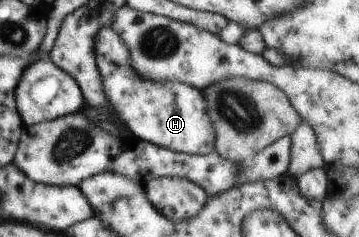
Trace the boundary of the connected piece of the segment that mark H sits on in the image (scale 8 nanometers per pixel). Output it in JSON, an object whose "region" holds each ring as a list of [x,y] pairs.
{"region":[[[101,27],[99,35],[95,37],[95,57],[97,57],[97,67],[103,79],[103,91],[107,95],[107,101],[115,109],[115,113],[134,136],[142,141],[187,154],[206,155],[214,152],[215,129],[207,114],[204,94],[201,90],[181,83],[181,81],[151,81],[143,79],[133,67],[129,58],[131,51],[123,43],[121,37],[113,31],[111,27]]]}

